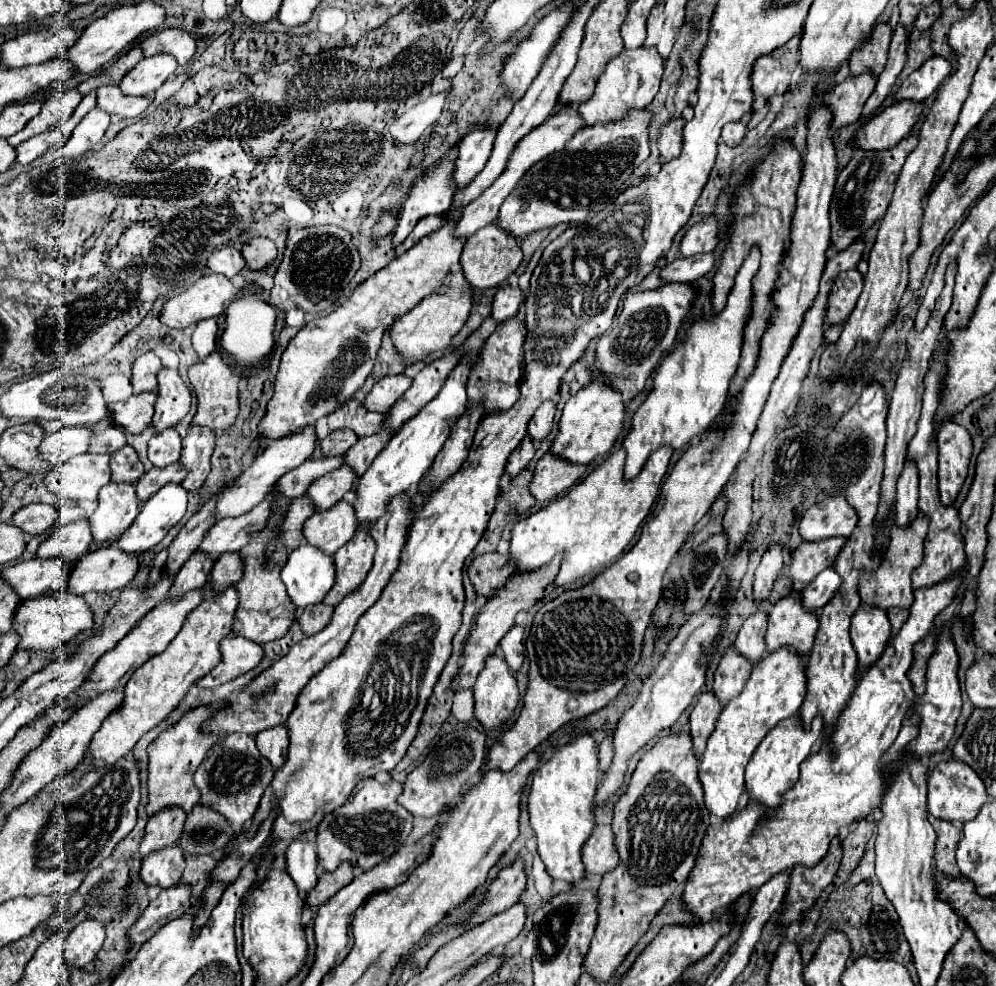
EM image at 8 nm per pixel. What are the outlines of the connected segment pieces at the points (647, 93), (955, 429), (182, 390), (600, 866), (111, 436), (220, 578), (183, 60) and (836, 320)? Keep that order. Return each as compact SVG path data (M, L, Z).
M640 47L640 49L624 49L620 55L612 57L596 83L596 93L588 103L578 105L578 111L584 119L584 125L592 125L598 121L620 119L628 107L644 107L650 105L654 95L658 93L660 79L664 73L664 59L660 57L656 47Z
M946 419L938 427L938 489L940 489L940 499L944 505L952 505L966 475L968 475L968 465L970 465L970 455L972 455L972 439L970 433Z
M162 369L158 373L158 401L154 405L152 425L156 433L180 423L190 409L190 391L176 369Z
M596 825L596 831L592 831L592 837L588 839L588 843L584 843L582 859L586 865L586 879L583 885L598 898L603 876L618 865L618 851L610 825Z
M104 425L104 427L96 427L96 435L92 437L90 443L90 453L116 453L126 445L126 435L122 429L114 427L114 425Z
M234 551L232 555L220 555L220 559L216 559L212 571L210 571L212 583L216 589L224 589L228 585L236 585L242 577L242 557L240 551Z
M162 29L156 33L150 33L142 43L140 49L144 53L144 57L152 57L158 53L168 53L172 55L180 67L188 65L194 49L196 49L196 41L192 35L188 35L182 29Z
M858 269L844 271L836 277L830 289L826 325L842 325L848 321L850 313L856 307L856 299L862 293L862 287L864 287L864 275Z

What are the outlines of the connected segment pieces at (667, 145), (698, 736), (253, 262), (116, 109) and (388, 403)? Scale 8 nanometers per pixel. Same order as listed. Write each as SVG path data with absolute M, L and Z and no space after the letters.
M676 119L672 123L666 123L662 127L662 133L658 137L658 149L660 149L660 157L662 161L670 161L676 159L682 153L682 129L684 129L686 121L684 119Z
M700 693L694 711L690 713L690 737L694 745L694 755L700 757L706 749L708 735L716 727L716 717L720 715L722 705L712 693Z
M256 237L256 239L250 239L244 249L242 249L242 255L246 259L246 265L254 271L260 271L268 265L272 265L276 261L276 245L270 241L270 239L262 239L262 237Z
M116 85L98 89L98 109L104 109L110 115L120 115L124 119L132 119L140 115L150 105L148 97L128 97Z
M390 375L380 379L372 391L366 395L364 407L368 411L378 411L378 413L386 413L388 407L392 407L392 403L396 403L396 399L410 387L412 379L406 375Z

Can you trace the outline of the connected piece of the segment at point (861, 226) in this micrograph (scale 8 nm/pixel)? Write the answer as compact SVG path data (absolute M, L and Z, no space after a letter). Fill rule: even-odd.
M918 135L904 137L896 147L882 151L856 151L848 165L838 173L832 203L830 203L830 223L832 223L832 243L842 251L860 235L864 235L876 221L882 221L892 201L892 193L902 171L902 165L918 145Z

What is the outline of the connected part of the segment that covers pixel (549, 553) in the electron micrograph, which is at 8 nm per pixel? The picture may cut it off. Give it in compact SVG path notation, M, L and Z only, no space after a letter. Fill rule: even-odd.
M668 447L654 451L642 473L636 479L624 481L624 449L620 449L598 465L586 479L566 491L564 497L558 497L536 513L516 521L510 533L510 559L516 563L516 573L534 571L560 555L560 573L548 587L552 591L556 587L568 587L582 577L590 573L594 575L596 571L616 563L654 507L670 457L672 449Z

